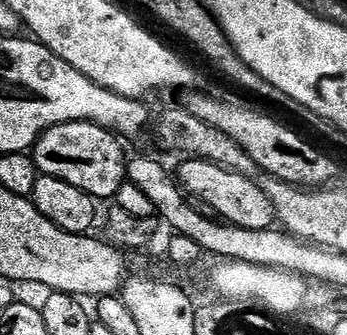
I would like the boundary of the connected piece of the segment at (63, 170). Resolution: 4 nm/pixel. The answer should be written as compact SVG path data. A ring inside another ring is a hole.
M65 123L48 129L38 138L32 148L32 158L41 174L68 181L68 185L76 185L76 189L88 193L96 201L113 200L127 182L128 159L122 156L122 147L117 141L115 132L95 123Z

